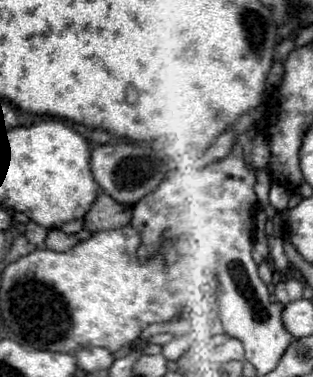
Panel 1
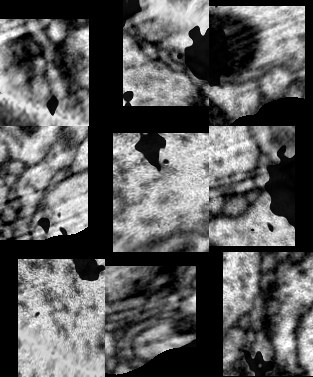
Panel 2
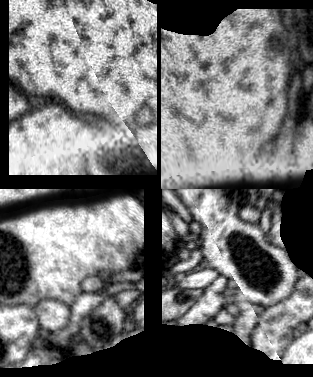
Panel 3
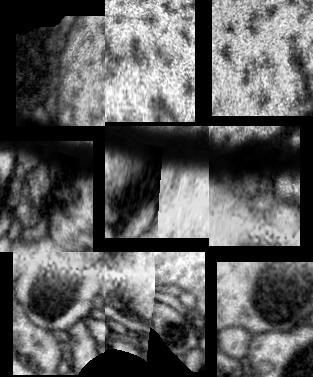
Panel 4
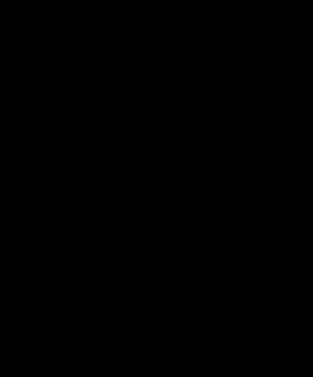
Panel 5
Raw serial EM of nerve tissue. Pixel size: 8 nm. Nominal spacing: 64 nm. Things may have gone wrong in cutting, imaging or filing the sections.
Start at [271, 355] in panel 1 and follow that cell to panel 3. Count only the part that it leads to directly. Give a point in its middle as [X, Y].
[260, 274]

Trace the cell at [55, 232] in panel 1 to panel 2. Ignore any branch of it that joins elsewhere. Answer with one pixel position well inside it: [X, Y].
[233, 208]

